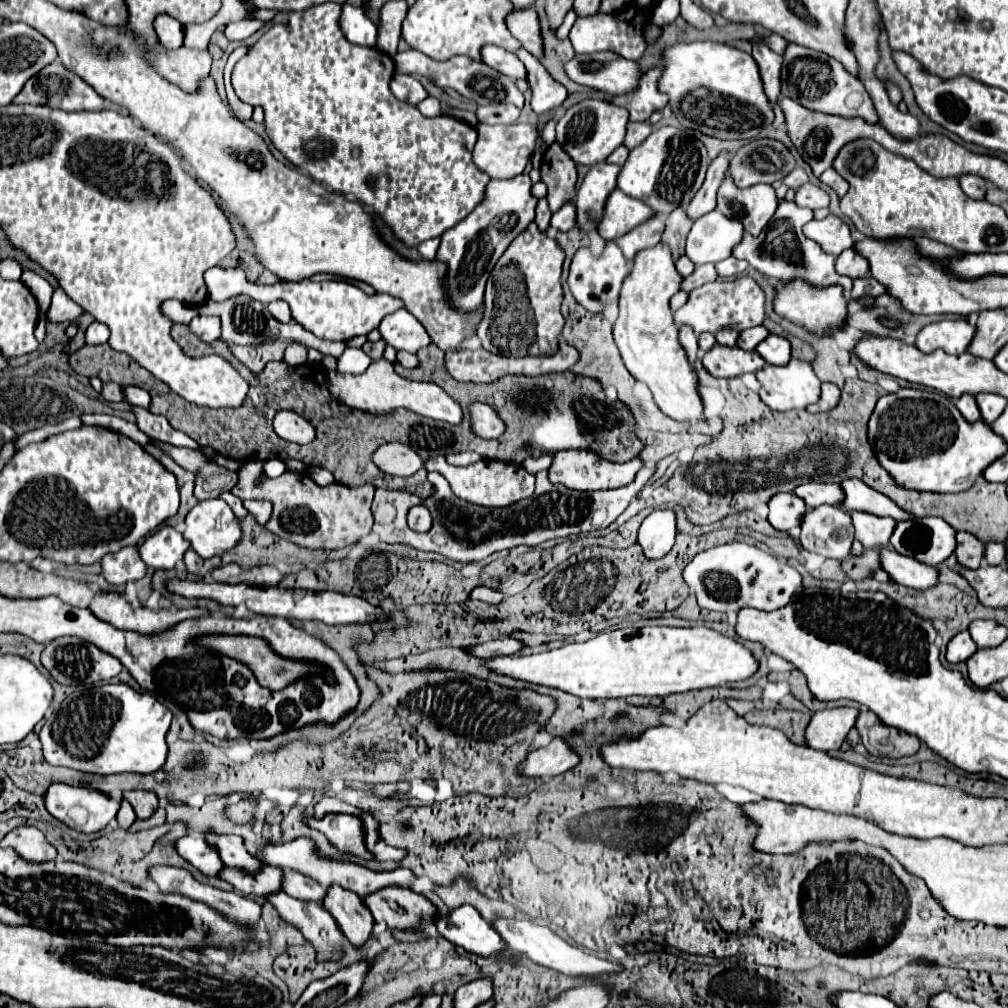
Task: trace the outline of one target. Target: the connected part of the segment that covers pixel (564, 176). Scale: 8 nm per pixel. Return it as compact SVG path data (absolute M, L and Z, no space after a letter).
M553 143L541 161L541 181L547 185L547 201L551 211L559 211L565 201L575 199L575 183L577 169L575 163L569 161L567 153Z

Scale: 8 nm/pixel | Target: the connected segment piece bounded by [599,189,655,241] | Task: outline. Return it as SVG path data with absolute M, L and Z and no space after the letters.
M615 189L607 199L605 215L599 223L599 235L605 241L615 241L617 237L629 233L637 225L649 221L649 217L653 215L655 211L649 209L649 205Z

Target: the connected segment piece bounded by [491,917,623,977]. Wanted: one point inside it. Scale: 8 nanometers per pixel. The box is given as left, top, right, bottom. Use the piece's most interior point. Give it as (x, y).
(538, 941)

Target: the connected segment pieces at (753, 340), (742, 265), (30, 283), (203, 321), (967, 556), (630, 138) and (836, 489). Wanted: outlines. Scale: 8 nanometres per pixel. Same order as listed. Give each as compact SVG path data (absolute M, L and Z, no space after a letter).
M763 325L745 329L745 331L741 331L739 337L737 337L737 347L745 349L745 351L753 351L767 335L769 335L769 331L767 331Z
M727 257L725 261L719 261L719 263L715 265L715 269L717 269L719 277L729 279L729 277L741 275L741 273L747 269L747 263L745 263L745 261L739 261L739 259L735 259L735 257Z
M23 271L21 281L23 281L23 283L27 285L27 289L35 295L37 305L39 305L39 311L46 313L51 304L51 298L54 292L53 287L46 279L37 275L37 273L31 273L31 271Z
M197 315L195 319L191 319L189 329L191 329L193 335L197 335L205 343L213 343L213 341L217 341L221 337L221 321L219 321L219 317Z
M959 531L955 539L957 539L957 549L955 549L957 561L967 569L977 569L983 559L985 545L975 535L965 533L965 531Z
M629 123L623 145L631 151L631 149L635 149L639 143L643 143L643 141L649 137L649 133L651 133L651 125L649 125L649 123Z
M809 481L805 485L799 485L793 491L797 497L801 497L807 507L819 507L823 503L827 505L841 505L843 501L843 491L837 483L819 483L819 481Z

